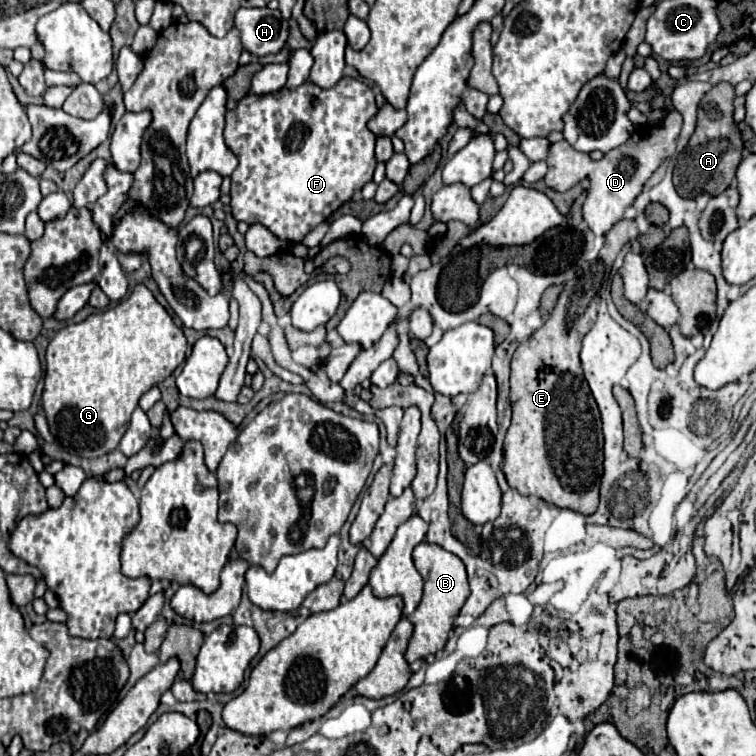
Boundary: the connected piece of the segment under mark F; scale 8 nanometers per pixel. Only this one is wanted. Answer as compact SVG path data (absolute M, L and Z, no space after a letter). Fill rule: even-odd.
M343 77L335 87L331 89L321 89L315 87L311 81L309 85L301 85L295 91L289 89L279 89L275 93L267 93L267 95L255 95L255 93L247 93L233 111L227 111L225 115L225 143L227 147L237 155L239 165L231 175L231 215L235 221L245 221L247 225L263 225L267 227L275 237L279 237L281 241L289 241L289 243L301 243L305 239L305 235L309 231L313 231L323 219L331 217L331 213L335 213L343 203L347 203L357 191L361 191L361 187L373 179L373 171L375 171L375 135L367 129L367 121L375 115L377 105L375 105L375 93L361 81L353 79L353 77Z

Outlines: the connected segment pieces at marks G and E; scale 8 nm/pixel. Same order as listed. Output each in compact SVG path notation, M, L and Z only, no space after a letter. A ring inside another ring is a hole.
M137 285L117 307L63 327L47 345L41 397L59 447L77 457L101 457L117 449L141 395L185 361L185 349L183 331L145 285Z
M619 221L613 229L605 235L605 245L597 257L597 271L595 263L591 261L589 269L565 285L561 291L555 309L547 323L537 329L527 343L521 343L511 361L511 407L513 407L513 421L505 437L505 463L503 473L507 483L517 489L521 495L539 497L551 505L565 507L571 511L579 511L583 515L591 515L597 511L599 505L599 481L603 475L603 433L601 433L601 415L597 411L597 403L591 397L591 389L583 377L579 349L583 335L593 327L599 303L599 289L603 279L609 275L615 257L623 249L623 245L639 235L635 221Z

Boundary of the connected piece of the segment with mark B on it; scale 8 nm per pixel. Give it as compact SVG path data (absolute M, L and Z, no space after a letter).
M423 541L413 549L413 561L415 561L417 571L421 573L421 577L425 581L425 591L423 591L423 599L417 605L415 613L407 617L415 627L413 637L409 641L409 647L407 647L407 653L405 653L407 663L413 663L417 659L425 659L425 657L429 657L445 647L449 631L453 627L453 621L469 597L469 583L467 583L465 565L457 555L445 551L439 545L431 545L431 543Z

